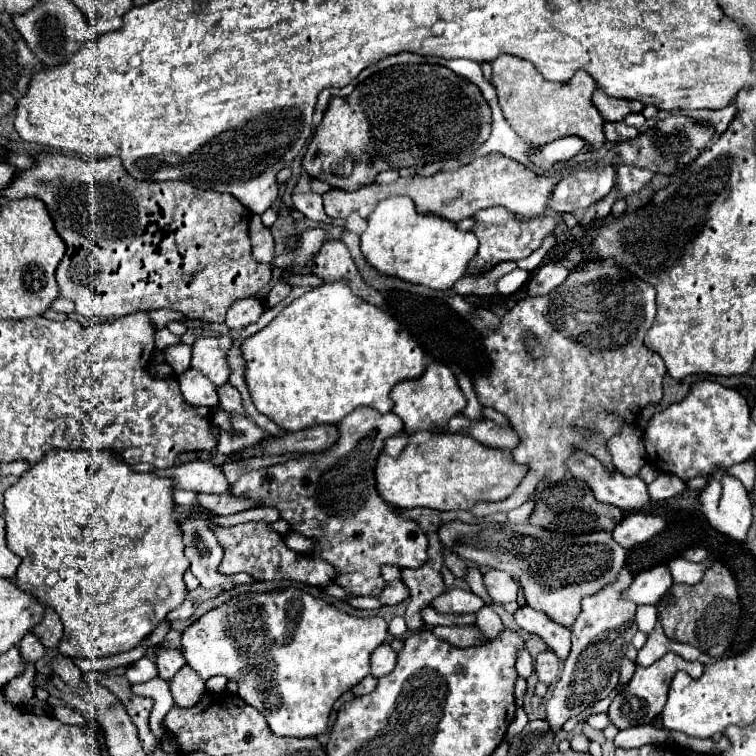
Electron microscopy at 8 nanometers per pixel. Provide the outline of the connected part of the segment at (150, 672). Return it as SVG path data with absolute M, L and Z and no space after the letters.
M142 657L135 663L132 663L130 667L128 667L128 671L126 671L126 679L128 679L130 683L146 682L157 675L157 666L147 657Z

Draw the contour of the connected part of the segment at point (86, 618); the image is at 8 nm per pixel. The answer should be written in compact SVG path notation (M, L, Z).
M52 449L46 453L38 463L34 463L16 485L12 485L4 493L4 505L6 505L6 541L8 547L22 557L22 565L16 573L16 585L20 589L36 593L40 601L50 605L62 619L64 625L64 637L60 643L60 651L66 657L82 657L82 659L100 659L110 657L118 653L126 653L142 643L144 637L148 637L156 625L166 617L168 611L176 609L186 599L186 585L182 581L184 571L188 569L188 559L184 557L184 543L182 543L182 529L178 521L174 519L174 481L166 477L158 477L152 473L136 473L132 471L120 453L116 451L100 451L100 453L84 453L84 451L62 451Z

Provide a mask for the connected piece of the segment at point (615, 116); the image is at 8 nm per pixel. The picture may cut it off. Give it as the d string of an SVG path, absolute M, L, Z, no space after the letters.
M602 89L594 91L592 103L596 105L596 109L604 117L604 121L622 121L628 113L640 113L644 107L640 101L634 101L634 99L608 97Z

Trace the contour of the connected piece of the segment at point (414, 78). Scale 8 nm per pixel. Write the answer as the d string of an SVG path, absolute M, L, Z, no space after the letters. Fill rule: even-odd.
M392 65L360 81L348 97L332 97L314 137L302 157L302 167L314 179L344 191L356 191L382 171L398 171L400 177L428 177L446 161L466 161L490 135L490 107L480 89L444 65Z

